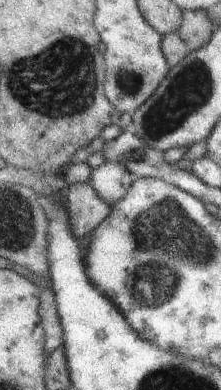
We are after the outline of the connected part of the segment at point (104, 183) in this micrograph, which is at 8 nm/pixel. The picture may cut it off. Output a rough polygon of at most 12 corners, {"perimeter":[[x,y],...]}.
{"perimeter":[[99,161],[88,182],[112,207],[134,179],[122,165]]}

